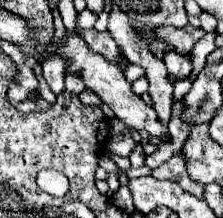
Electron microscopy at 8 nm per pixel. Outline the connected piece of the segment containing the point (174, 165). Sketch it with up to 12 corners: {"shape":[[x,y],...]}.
{"shape":[[176,152],[170,162],[152,170],[158,180],[172,180],[196,198],[204,186],[186,172],[186,158]]}

